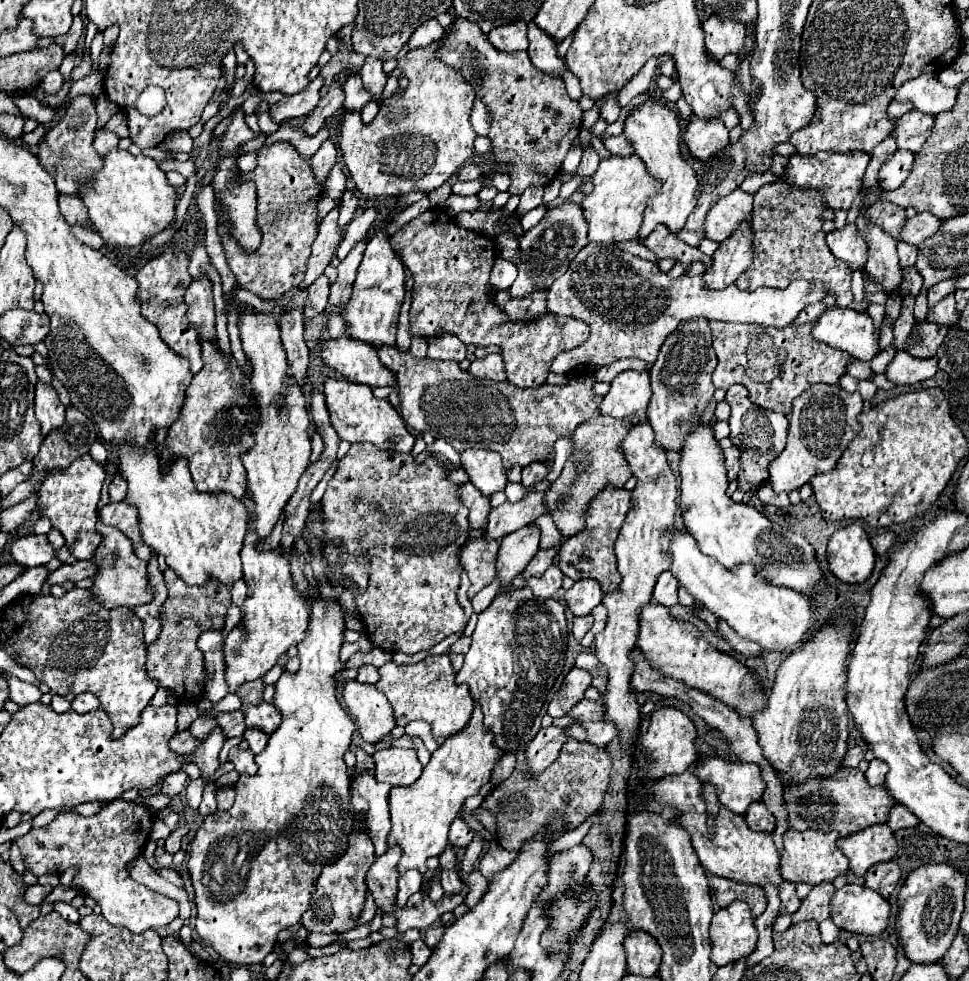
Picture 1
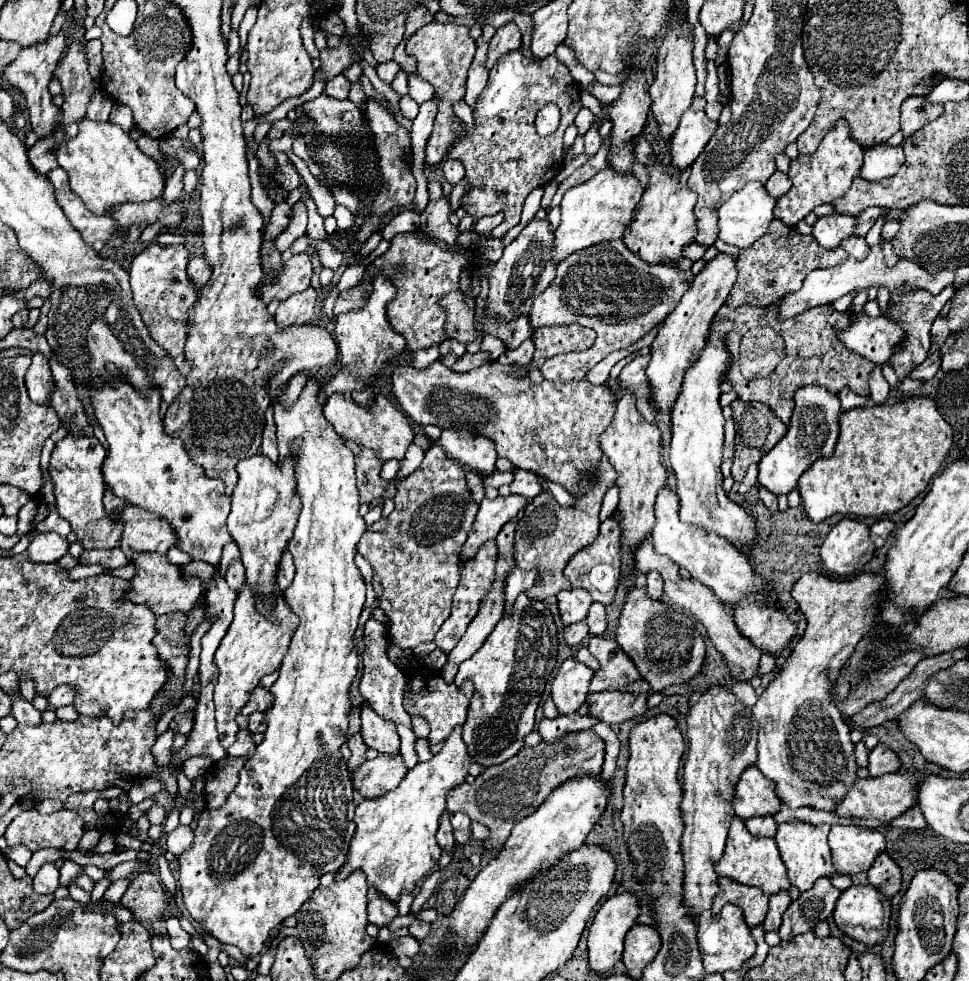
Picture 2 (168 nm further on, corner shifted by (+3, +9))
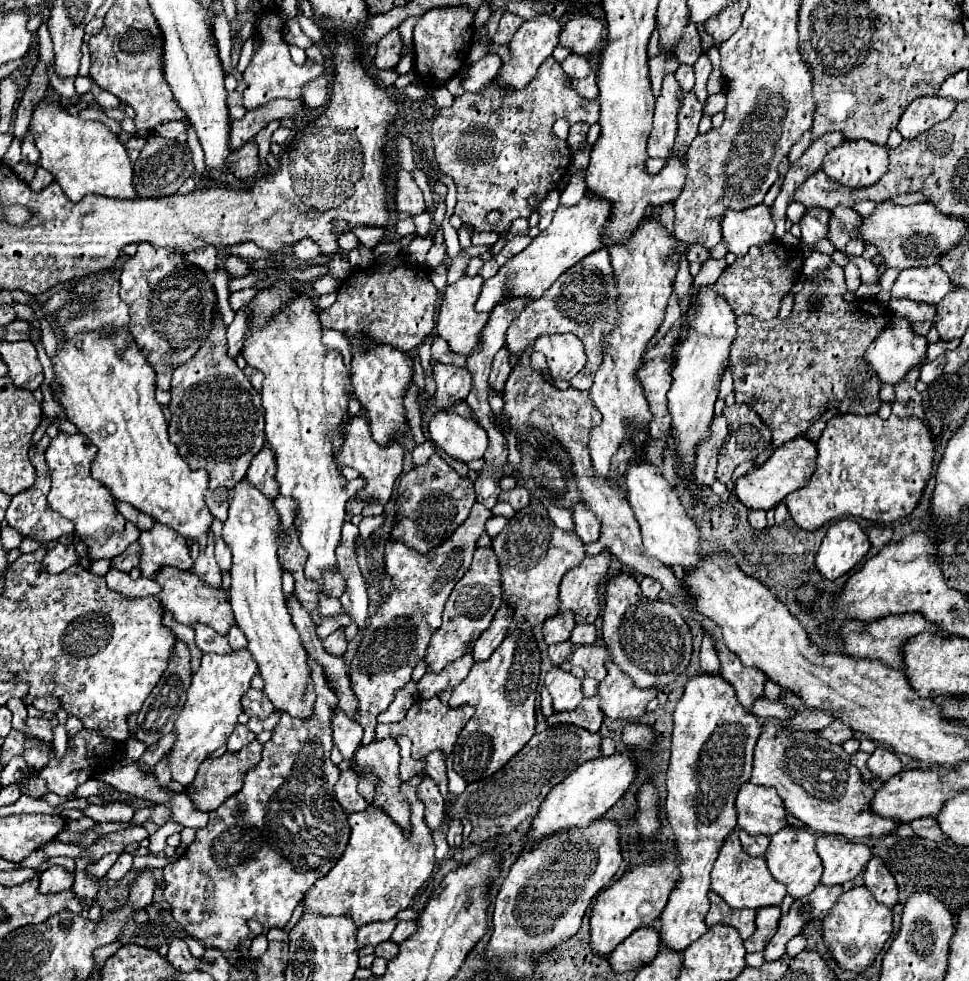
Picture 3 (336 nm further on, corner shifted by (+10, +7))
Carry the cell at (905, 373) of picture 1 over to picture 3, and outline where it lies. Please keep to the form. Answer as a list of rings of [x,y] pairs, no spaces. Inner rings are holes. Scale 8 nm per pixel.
[[[940,355],[936,361],[926,363],[926,365],[920,369],[920,381],[922,381],[922,383],[932,383],[936,377],[944,375],[944,365],[946,365],[946,357],[944,357],[944,355]]]

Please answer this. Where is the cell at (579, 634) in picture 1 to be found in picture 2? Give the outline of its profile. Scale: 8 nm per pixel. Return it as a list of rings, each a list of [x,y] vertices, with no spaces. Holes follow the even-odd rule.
[[[579,621],[579,623],[571,623],[565,627],[565,641],[569,645],[581,645],[585,641],[589,633],[589,627],[587,627],[587,621]]]

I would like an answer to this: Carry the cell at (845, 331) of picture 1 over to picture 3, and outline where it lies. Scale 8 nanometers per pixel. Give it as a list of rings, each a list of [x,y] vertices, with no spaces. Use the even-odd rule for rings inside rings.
[[[894,319],[894,323],[878,337],[878,341],[872,341],[872,345],[868,347],[866,361],[872,365],[872,369],[876,369],[876,375],[880,377],[882,383],[898,385],[908,371],[926,363],[926,347],[928,347],[926,339],[916,337],[912,333],[908,319]]]

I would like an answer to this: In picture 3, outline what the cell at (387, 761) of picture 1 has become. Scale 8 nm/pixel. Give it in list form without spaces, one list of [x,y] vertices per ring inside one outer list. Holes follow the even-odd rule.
[[[352,769],[340,773],[338,783],[334,785],[334,795],[346,813],[368,809],[368,803],[356,791],[356,773],[352,773]]]

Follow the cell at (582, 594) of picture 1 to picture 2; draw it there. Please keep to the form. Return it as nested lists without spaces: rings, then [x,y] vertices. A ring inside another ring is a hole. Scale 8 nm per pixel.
[[[571,587],[557,595],[557,603],[559,603],[559,613],[561,613],[563,623],[569,625],[569,623],[577,623],[587,617],[587,611],[589,611],[593,599],[587,589]]]

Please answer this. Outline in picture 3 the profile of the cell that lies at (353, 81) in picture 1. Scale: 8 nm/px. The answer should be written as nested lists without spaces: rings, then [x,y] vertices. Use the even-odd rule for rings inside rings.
[[[320,75],[318,79],[302,87],[302,101],[308,109],[318,109],[328,103],[328,93],[330,93],[330,83],[324,75]]]

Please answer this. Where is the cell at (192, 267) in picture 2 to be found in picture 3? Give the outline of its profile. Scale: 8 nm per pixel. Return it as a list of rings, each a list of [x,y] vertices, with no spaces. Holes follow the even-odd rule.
[[[202,247],[200,251],[192,251],[186,255],[186,259],[194,265],[198,265],[206,275],[212,275],[218,265],[218,251],[216,247]]]

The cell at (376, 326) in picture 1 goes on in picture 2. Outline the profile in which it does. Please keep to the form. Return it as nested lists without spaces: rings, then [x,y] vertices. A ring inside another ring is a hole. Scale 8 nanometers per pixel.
[[[365,263],[363,277],[367,277],[367,281],[371,281],[369,283],[371,291],[365,299],[365,305],[335,317],[335,339],[339,343],[341,361],[343,361],[341,373],[337,373],[331,383],[335,391],[347,391],[347,393],[363,391],[363,387],[371,385],[373,377],[379,375],[385,361],[389,361],[395,355],[405,351],[405,339],[393,331],[391,323],[387,319],[387,305],[391,303],[391,299],[397,293],[395,285],[387,275],[369,271],[369,267],[371,267],[371,263]]]

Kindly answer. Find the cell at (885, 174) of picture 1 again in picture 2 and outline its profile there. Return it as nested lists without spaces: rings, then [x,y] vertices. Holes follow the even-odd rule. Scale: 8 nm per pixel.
[[[877,145],[865,149],[865,163],[859,177],[867,181],[879,181],[885,177],[895,175],[905,161],[903,147],[889,147],[889,145]]]

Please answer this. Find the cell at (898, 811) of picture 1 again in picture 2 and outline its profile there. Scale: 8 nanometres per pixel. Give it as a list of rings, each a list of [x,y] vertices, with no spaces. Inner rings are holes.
[[[913,805],[909,811],[905,811],[903,815],[895,817],[891,821],[893,827],[901,827],[901,829],[925,829],[927,823],[925,823],[925,817],[921,813],[921,809],[917,805]]]

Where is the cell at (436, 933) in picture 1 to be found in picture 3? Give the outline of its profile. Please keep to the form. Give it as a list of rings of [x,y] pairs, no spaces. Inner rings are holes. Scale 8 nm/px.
[[[398,921],[398,925],[396,925],[390,941],[394,941],[396,945],[400,945],[400,943],[402,943],[406,937],[410,937],[414,931],[416,931],[416,921]]]

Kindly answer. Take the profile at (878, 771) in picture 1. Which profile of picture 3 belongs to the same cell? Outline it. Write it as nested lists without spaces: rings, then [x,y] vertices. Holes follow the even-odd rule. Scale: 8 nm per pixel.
[[[876,747],[876,751],[868,759],[868,767],[882,781],[888,781],[890,777],[894,777],[896,773],[902,771],[900,757],[896,753],[892,753],[890,749],[886,749],[886,747]]]

